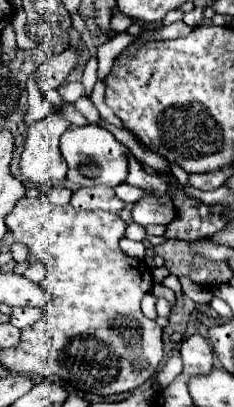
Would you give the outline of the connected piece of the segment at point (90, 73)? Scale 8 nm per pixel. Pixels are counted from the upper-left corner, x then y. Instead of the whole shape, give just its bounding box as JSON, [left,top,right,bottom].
[81,57,98,94]

